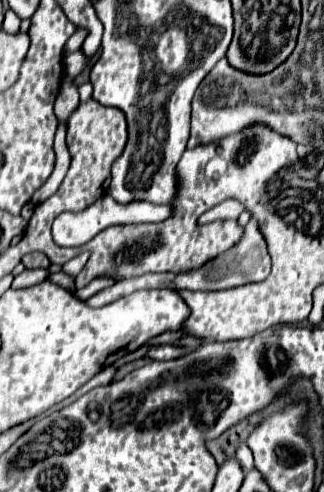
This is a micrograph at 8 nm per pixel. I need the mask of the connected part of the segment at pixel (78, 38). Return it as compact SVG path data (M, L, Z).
M78 28L78 31L68 39L68 43L66 43L66 49L64 49L64 51L66 51L66 53L74 53L74 51L78 51L78 49L82 47L82 43L84 43L87 35L88 30Z

